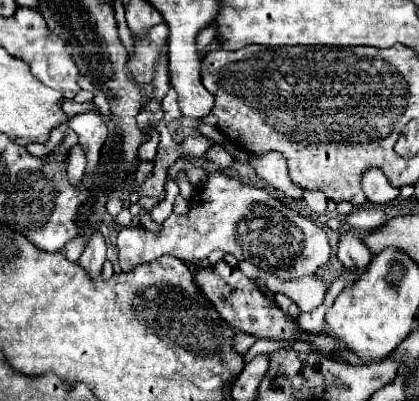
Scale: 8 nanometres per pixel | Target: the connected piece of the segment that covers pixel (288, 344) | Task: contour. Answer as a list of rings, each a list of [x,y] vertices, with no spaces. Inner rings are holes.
[[[256,340],[256,344],[244,354],[244,362],[250,362],[252,356],[268,354],[268,352],[274,352],[274,350],[280,350],[280,348],[292,348],[292,340],[286,340],[286,342],[280,342],[280,340]]]

